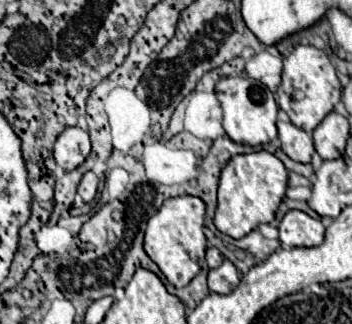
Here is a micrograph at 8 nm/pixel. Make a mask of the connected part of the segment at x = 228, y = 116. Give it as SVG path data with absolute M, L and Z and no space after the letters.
M245 76L223 78L215 86L215 94L223 106L223 128L233 142L239 142L245 146L259 146L277 138L275 120L277 120L279 108L267 86Z

